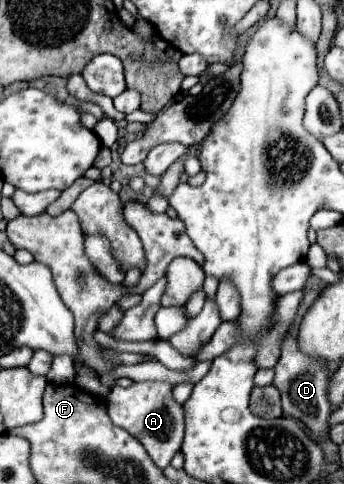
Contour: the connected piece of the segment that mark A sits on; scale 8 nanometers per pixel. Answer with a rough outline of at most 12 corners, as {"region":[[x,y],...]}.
{"region":[[169,382],[113,386],[107,412],[159,468],[183,440]]}

